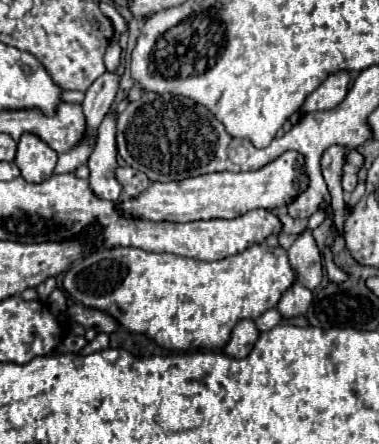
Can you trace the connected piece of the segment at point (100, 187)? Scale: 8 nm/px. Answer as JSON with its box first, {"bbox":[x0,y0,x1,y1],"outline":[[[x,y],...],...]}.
{"bbox":[87,114,123,200],"outline":[[[107,114],[99,126],[97,146],[87,162],[91,170],[91,190],[95,196],[105,200],[119,200],[123,186],[119,184],[115,170],[117,170],[117,148],[115,148],[115,116]]]}

